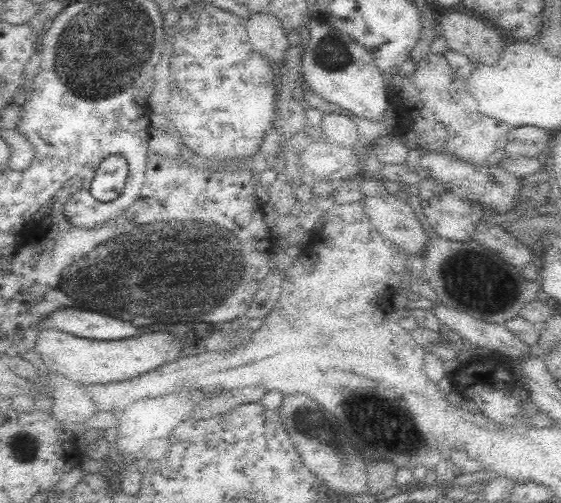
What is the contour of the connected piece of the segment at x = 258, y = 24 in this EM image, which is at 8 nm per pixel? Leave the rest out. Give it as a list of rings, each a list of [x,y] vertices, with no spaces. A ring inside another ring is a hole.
[[[270,14],[247,15],[246,29],[254,50],[267,57],[278,70],[293,40],[284,34],[280,20]]]

